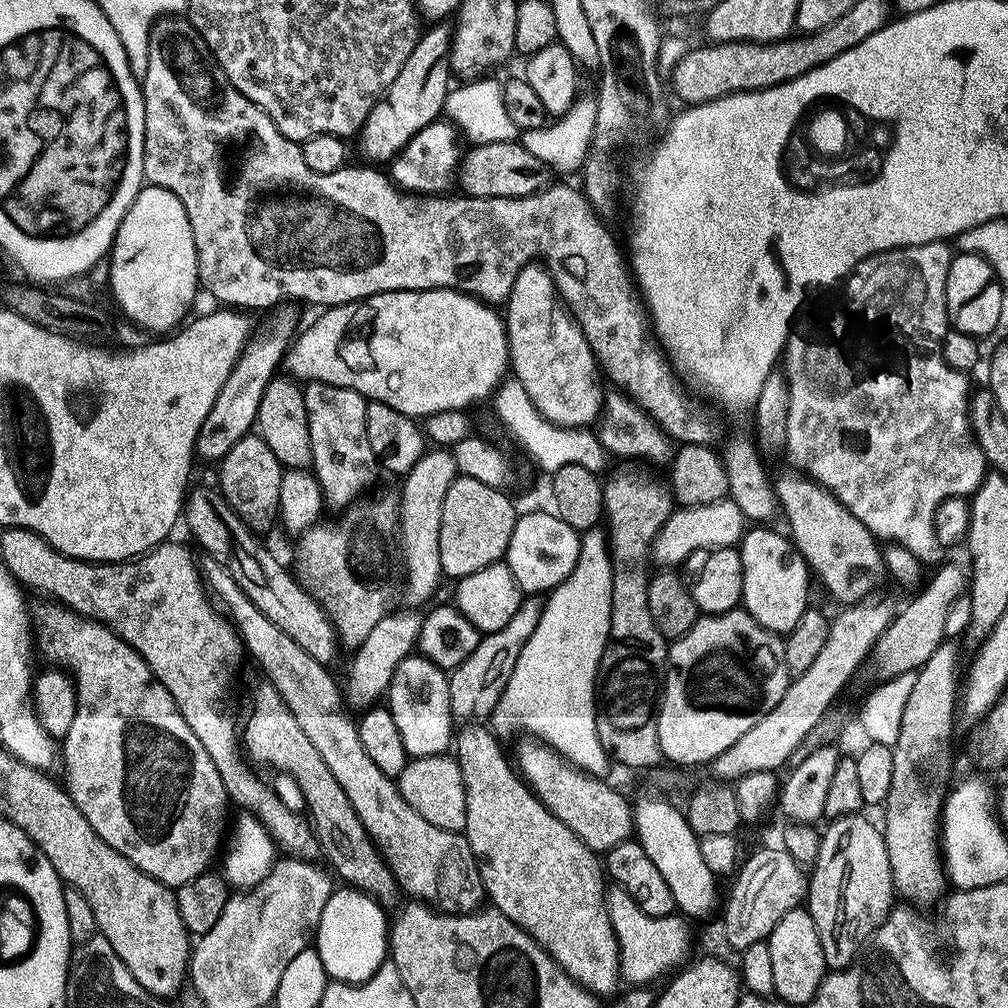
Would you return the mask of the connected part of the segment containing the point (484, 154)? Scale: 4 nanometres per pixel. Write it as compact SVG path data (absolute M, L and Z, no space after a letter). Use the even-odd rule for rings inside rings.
M516 140L490 142L469 147L463 153L458 169L458 188L465 196L478 198L516 198L534 195L549 183L550 169L538 162L530 150L526 150Z

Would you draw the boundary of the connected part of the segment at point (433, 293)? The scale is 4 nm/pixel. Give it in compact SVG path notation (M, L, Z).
M431 288L425 292L383 292L354 302L334 304L325 307L321 312L324 313L308 329L305 327L292 341L292 346L283 362L287 375L300 382L319 382L349 388L362 394L367 401L386 402L386 406L413 418L427 418L430 414L438 414L438 410L471 409L471 404L484 399L487 401L499 388L501 380L505 379L510 372L508 331L504 328L504 316L496 313L499 311L493 305L485 304L484 301L477 300L467 292L456 292L452 288Z

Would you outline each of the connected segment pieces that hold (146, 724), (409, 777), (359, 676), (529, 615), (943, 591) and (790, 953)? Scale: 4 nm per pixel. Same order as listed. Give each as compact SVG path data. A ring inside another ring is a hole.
M44 602L34 608L34 640L38 645L38 652L45 656L49 665L55 666L68 673L72 677L72 683L76 685L76 709L74 710L74 722L70 722L70 730L62 737L62 764L64 760L64 776L68 779L66 791L73 802L82 810L86 822L90 822L92 829L118 854L122 854L138 870L142 870L150 878L162 882L166 887L173 890L181 888L186 882L198 878L204 872L213 867L212 859L217 856L222 848L222 841L226 836L226 825L228 820L228 808L230 801L228 791L222 782L222 774L218 774L218 766L206 754L206 746L198 742L198 734L186 726L186 718L178 710L174 698L170 698L168 691L156 680L156 675L146 666L146 662L128 645L124 639L112 628L107 628L101 620L94 620L90 616L82 616L79 612L59 602Z
M455 755L413 756L402 770L402 774L395 777L395 781L400 790L400 797L414 810L418 810L418 814L422 814L426 822L442 830L463 832L467 812L466 786Z
M389 611L388 615L382 618L382 622L378 622L378 626L370 630L366 642L362 642L362 646L358 646L351 653L352 665L348 668L348 688L346 684L346 700L349 705L368 706L375 701L372 700L375 696L383 697L392 684L398 665L407 656L413 655L422 616L419 611L408 611L412 612Z
M536 594L525 595L510 622L506 622L502 630L481 635L478 646L474 646L474 654L470 654L466 662L451 669L448 676L448 693L452 715L457 721L484 722L491 717L510 682L510 674L514 674L514 666L530 634L534 634L538 626L542 613L544 613L544 600Z
M944 564L933 574L932 581L926 584L919 589L921 592L910 604L893 617L891 626L879 636L879 640L872 647L870 660L880 667L881 681L922 668L926 658L930 658L930 654L934 654L934 650L938 650L938 646L945 643L946 614L950 614L950 606L954 606L959 596L965 595L970 576L965 565L963 568L960 564Z
M807 907L790 910L790 914L786 914L786 918L778 922L778 926L774 926L766 943L774 973L775 995L783 1000L785 1005L807 1006L826 975L822 941L818 938L818 929L815 928L814 918L810 918Z

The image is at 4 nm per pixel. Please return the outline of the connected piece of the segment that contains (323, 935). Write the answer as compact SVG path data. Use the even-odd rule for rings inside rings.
M344 886L333 891L332 896L326 902L326 910L322 910L322 918L318 922L318 930L314 937L314 947L318 958L322 958L322 966L326 966L326 974L329 981L341 984L361 984L373 976L386 962L389 955L388 933L390 920L385 909L381 908L371 896L351 886Z

